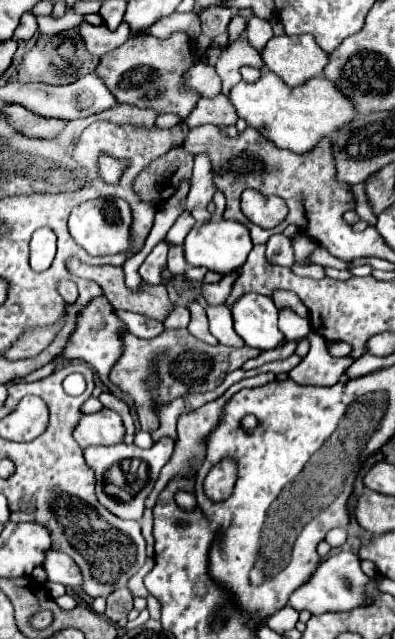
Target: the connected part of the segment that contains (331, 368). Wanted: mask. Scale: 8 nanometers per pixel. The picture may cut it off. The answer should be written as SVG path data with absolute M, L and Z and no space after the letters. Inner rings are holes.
M311 332L307 336L311 342L309 354L289 372L289 378L297 384L313 384L313 386L333 386L341 380L345 368L353 362L353 358L335 358L327 352L325 340Z

